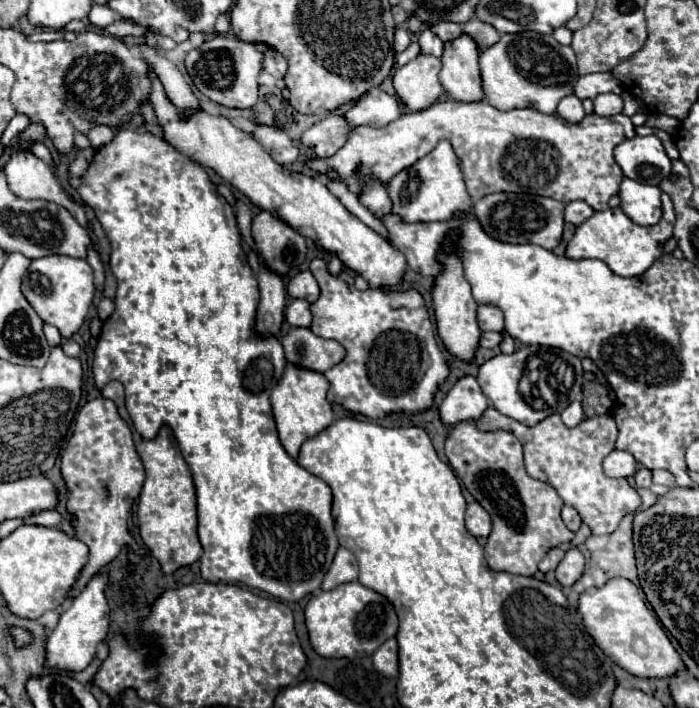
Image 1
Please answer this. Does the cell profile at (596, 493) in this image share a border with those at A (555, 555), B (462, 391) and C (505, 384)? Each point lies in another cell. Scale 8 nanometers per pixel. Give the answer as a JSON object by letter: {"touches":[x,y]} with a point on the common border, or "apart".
{"A":"apart","B":{"touches":[482,414]},"C":{"touches":[515,418]}}

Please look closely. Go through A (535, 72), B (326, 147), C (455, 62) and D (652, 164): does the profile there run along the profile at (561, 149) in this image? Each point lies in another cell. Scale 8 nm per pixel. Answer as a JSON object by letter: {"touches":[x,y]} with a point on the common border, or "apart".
{"A":{"touches":[517,108]},"B":{"touches":[339,148]},"C":{"touches":[464,102]},"D":{"touches":[618,144]}}

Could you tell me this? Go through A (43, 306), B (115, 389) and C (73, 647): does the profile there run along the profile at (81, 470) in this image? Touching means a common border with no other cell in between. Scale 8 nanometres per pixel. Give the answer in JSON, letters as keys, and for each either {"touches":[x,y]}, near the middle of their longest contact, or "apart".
{"A":"apart","B":{"touches":[115,403]},"C":{"touches":[86,583]}}

